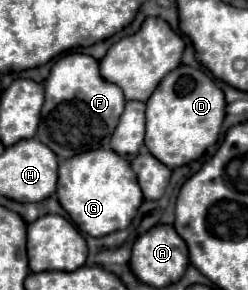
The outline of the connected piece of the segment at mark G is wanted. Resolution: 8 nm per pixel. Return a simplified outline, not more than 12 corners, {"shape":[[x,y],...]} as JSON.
{"shape":[[112,149],[64,159],[60,205],[92,237],[126,229],[144,201]]}

